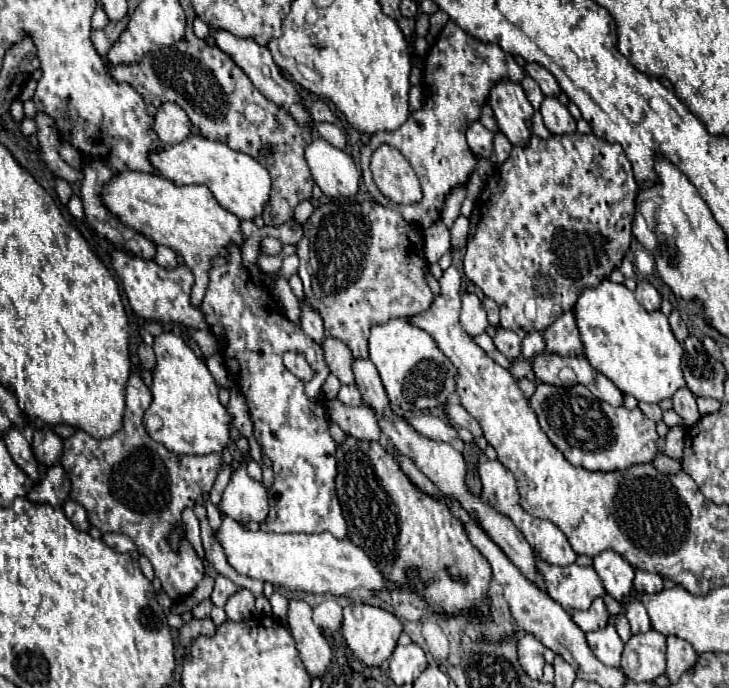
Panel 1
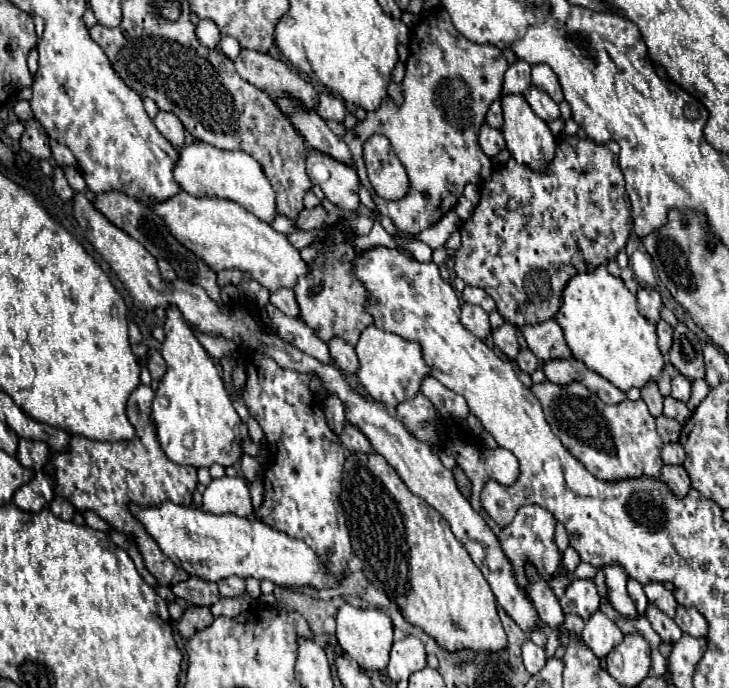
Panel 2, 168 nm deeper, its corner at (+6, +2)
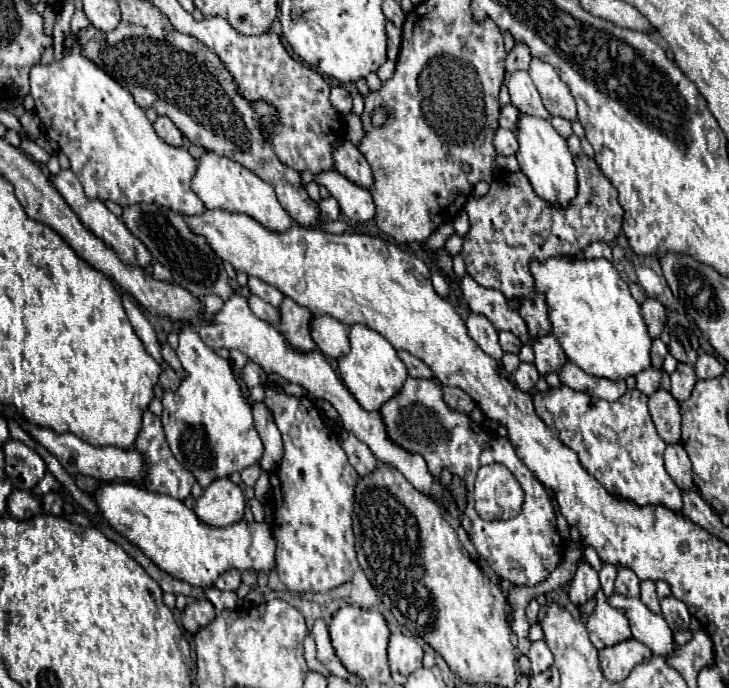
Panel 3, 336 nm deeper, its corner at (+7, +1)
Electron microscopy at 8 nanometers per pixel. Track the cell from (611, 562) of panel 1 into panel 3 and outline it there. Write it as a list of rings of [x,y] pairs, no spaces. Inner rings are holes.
[[[613,594],[607,602],[613,608],[619,608],[619,610],[627,612],[627,620],[631,624],[633,638],[637,638],[639,642],[649,646],[653,654],[667,656],[675,648],[673,632],[669,630],[669,626],[663,620],[663,616],[653,614],[641,600],[639,600],[639,608],[637,608],[637,600],[635,598],[619,596],[619,594]]]

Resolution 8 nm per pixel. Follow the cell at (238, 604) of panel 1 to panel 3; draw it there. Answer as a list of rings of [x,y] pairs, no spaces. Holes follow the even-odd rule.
[[[229,570],[223,576],[219,576],[219,580],[215,582],[215,588],[235,592],[239,588],[239,584],[241,584],[241,574],[237,570]]]

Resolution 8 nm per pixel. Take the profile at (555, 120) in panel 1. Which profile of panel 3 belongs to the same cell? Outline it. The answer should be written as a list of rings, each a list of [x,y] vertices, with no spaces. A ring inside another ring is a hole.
[[[525,70],[507,74],[507,88],[511,94],[511,104],[515,108],[519,108],[523,114],[531,114],[531,116],[545,118],[545,120],[551,118],[551,114],[547,112],[547,108],[541,102],[541,96],[539,96],[535,84],[531,82],[531,78]]]

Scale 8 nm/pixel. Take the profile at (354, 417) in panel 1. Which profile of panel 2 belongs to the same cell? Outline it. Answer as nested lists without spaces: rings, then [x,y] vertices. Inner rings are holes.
[[[346,423],[346,427],[344,427],[344,431],[342,431],[342,435],[340,435],[340,441],[342,441],[342,445],[348,449],[348,451],[352,451],[352,453],[370,453],[372,451],[372,445],[370,445],[370,441],[366,439],[366,435],[364,433],[360,433],[354,425],[350,425],[350,423]]]

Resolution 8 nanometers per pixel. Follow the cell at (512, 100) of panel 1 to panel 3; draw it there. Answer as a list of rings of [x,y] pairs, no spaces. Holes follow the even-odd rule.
[[[519,114],[519,124],[515,138],[519,142],[517,150],[517,162],[521,172],[529,178],[533,190],[545,198],[549,204],[555,206],[567,206],[569,200],[575,196],[577,182],[575,182],[575,166],[573,166],[573,154],[567,148],[567,142],[563,136],[555,132],[549,120]]]

